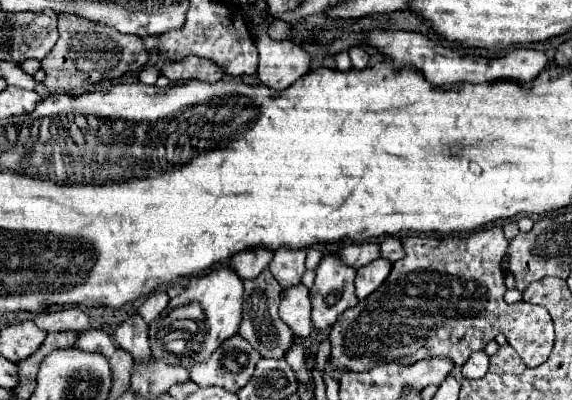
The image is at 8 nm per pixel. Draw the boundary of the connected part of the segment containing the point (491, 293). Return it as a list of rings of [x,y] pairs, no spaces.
[[[500,225],[482,229],[468,237],[432,237],[432,235],[408,235],[402,239],[404,257],[394,263],[386,281],[366,299],[362,299],[350,311],[344,311],[330,333],[332,343],[332,367],[348,371],[370,371],[378,363],[416,363],[430,357],[450,357],[456,367],[462,367],[470,353],[484,349],[498,333],[506,335],[506,341],[520,353],[528,367],[544,363],[554,345],[552,319],[542,305],[526,301],[506,303],[502,259],[508,249],[508,239]]]

